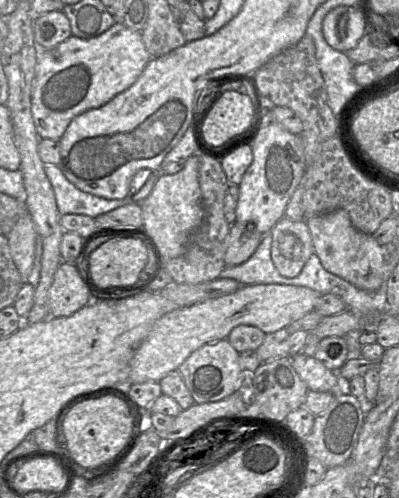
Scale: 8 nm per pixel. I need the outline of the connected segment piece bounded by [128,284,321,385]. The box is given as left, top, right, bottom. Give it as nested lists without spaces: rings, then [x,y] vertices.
[[[252,284],[241,286],[233,293],[227,295],[174,309],[155,321],[150,332],[137,347],[130,361],[128,385],[148,381],[159,382],[169,372],[177,370],[193,351],[211,341],[227,339],[231,330],[238,325],[253,325],[265,334],[282,329],[295,320],[300,319],[308,312],[313,311],[320,295],[321,293],[304,286]]]

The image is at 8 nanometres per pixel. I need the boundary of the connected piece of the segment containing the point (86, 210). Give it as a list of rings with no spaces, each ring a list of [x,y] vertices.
[[[44,163],[44,169],[61,215],[82,214],[95,218],[133,202],[130,195],[123,199],[106,199],[84,192],[66,178],[58,165]]]

